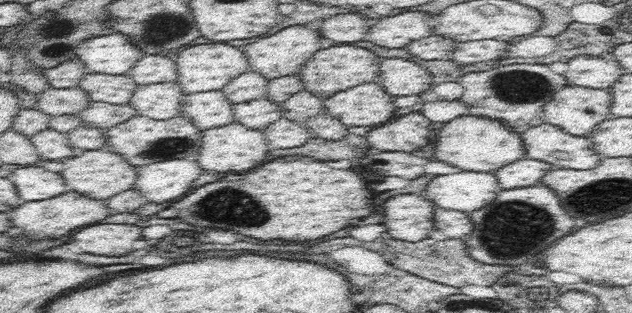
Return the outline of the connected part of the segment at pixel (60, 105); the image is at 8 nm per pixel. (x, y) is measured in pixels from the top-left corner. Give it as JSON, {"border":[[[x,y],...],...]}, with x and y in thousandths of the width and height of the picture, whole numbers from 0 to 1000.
{"border":[[[125,278],[74,281],[60,304],[55,342],[79,371],[125,364],[144,329]]]}

